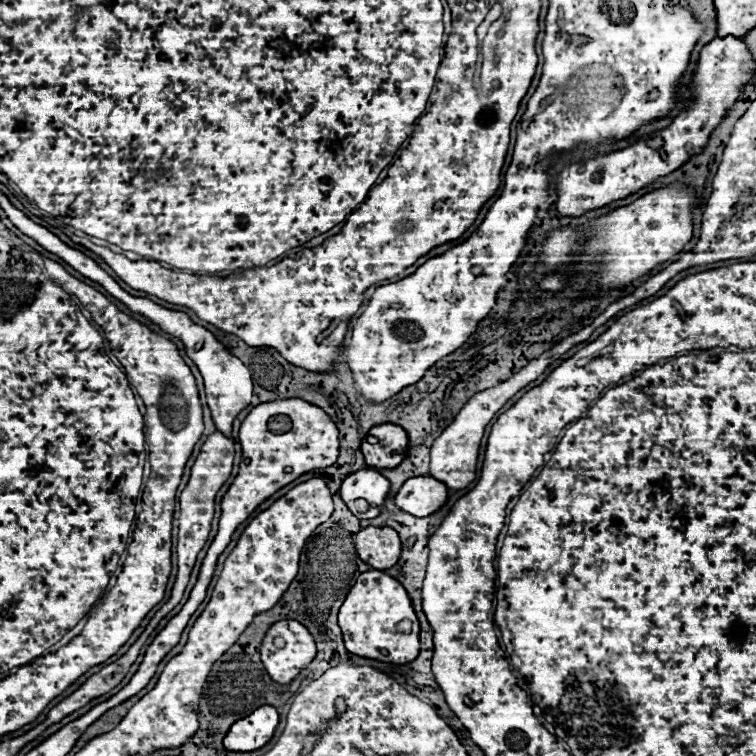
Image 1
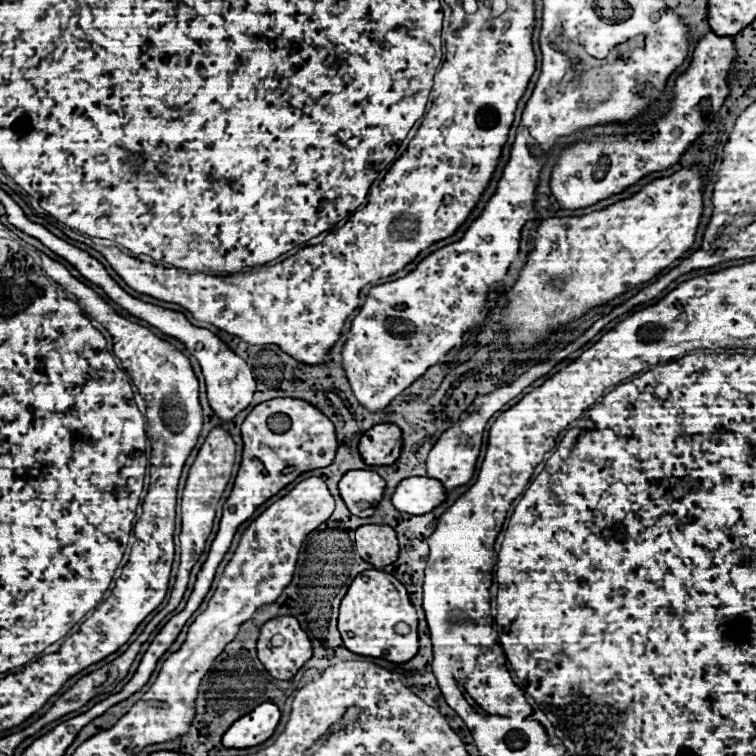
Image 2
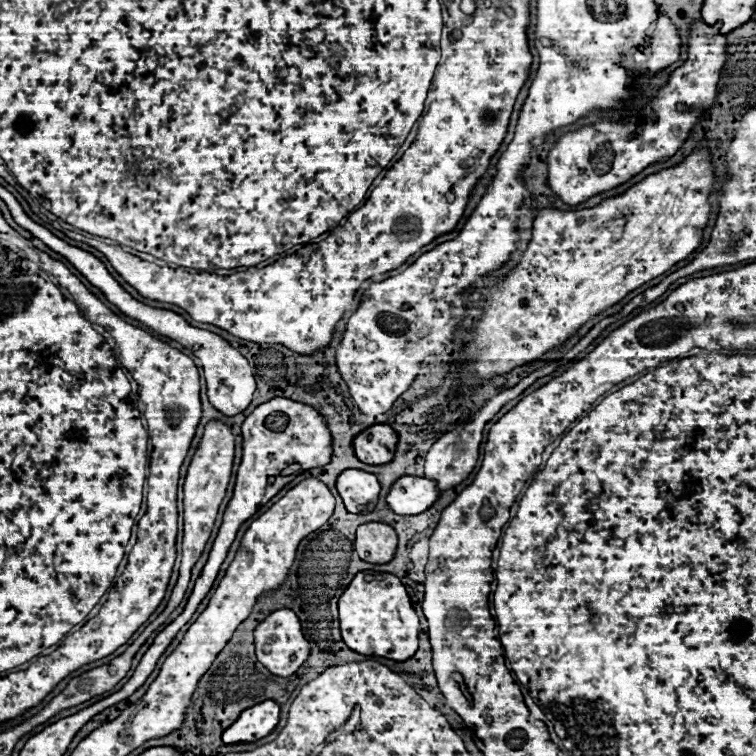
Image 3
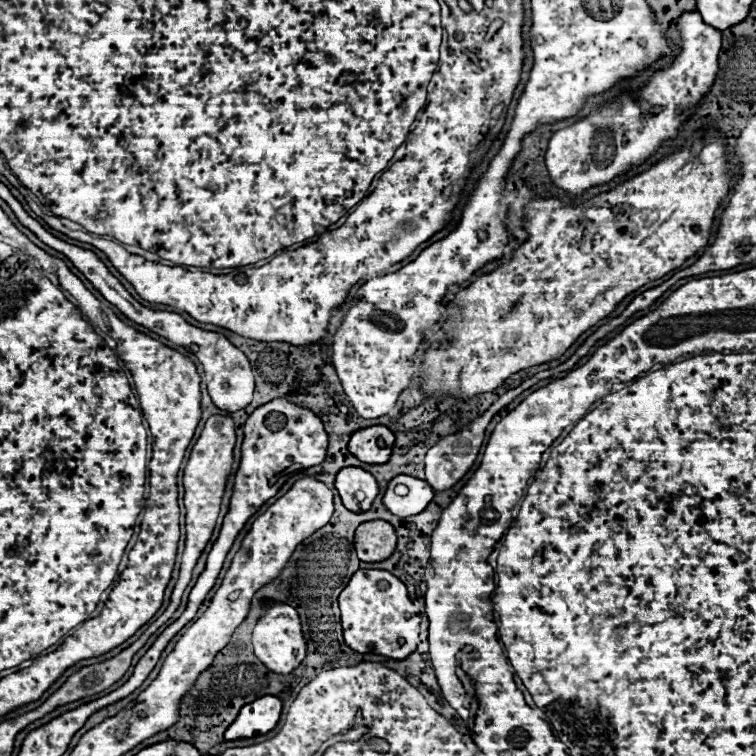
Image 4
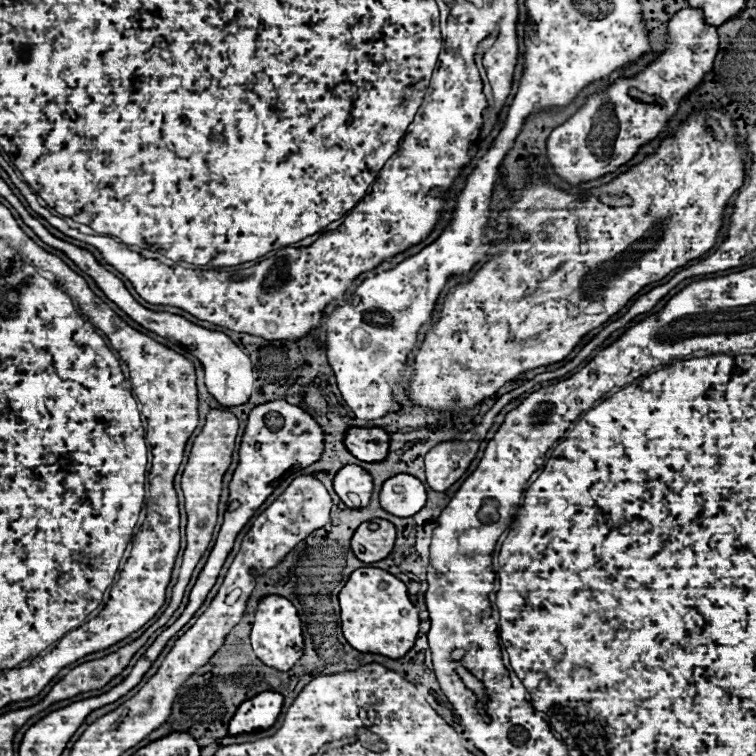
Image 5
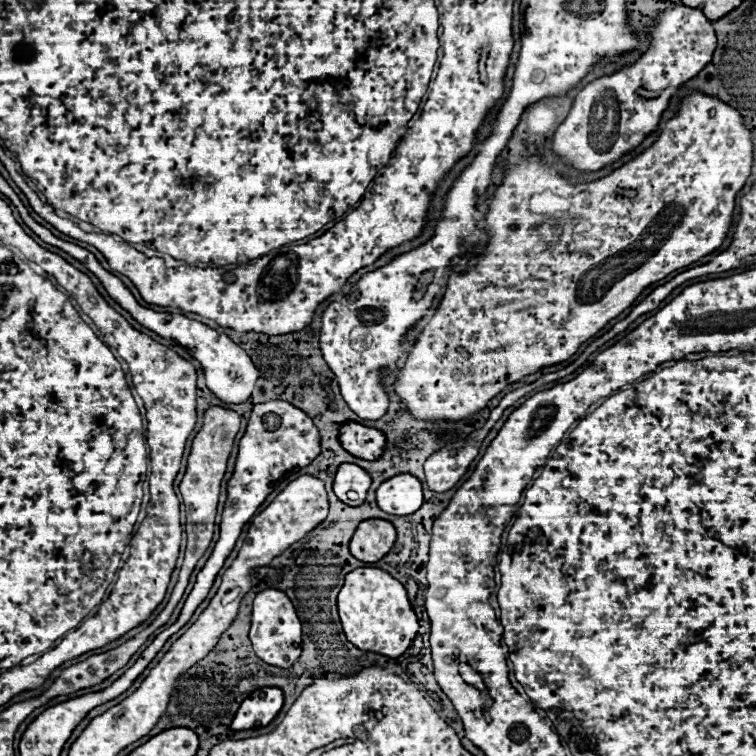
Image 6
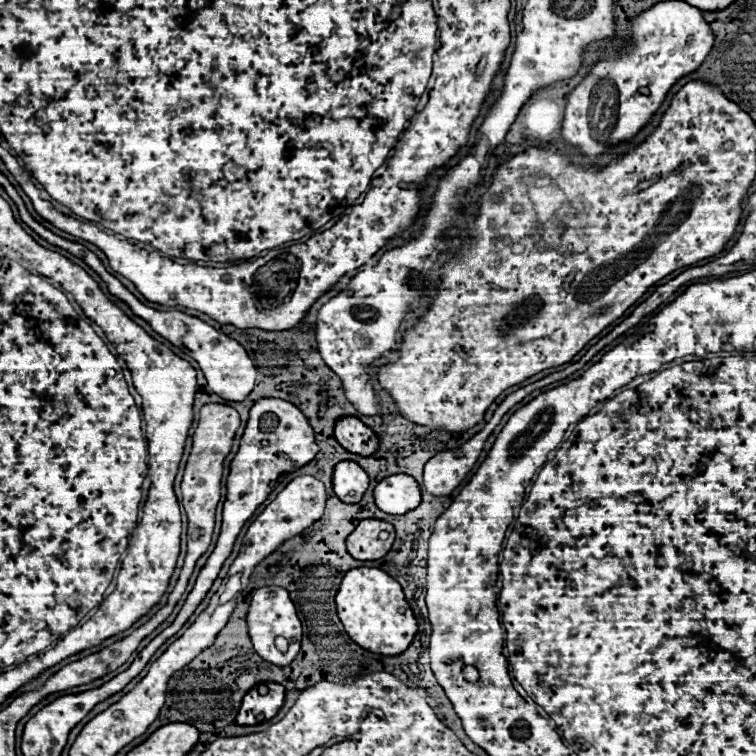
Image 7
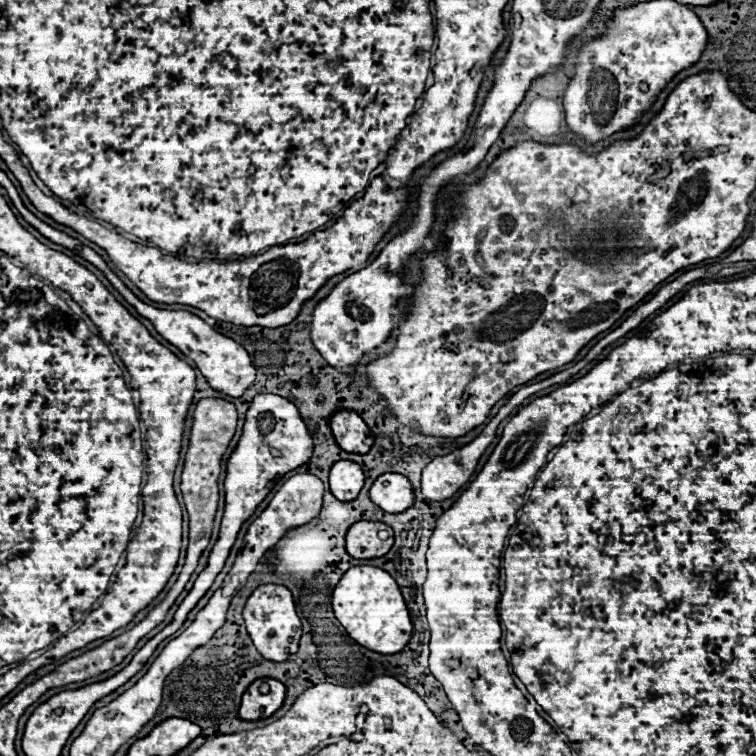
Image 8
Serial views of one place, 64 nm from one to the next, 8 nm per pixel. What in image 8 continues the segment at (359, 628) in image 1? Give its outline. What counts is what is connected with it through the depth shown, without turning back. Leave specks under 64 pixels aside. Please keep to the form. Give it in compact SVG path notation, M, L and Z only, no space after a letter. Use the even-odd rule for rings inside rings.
M354 566L346 570L332 592L334 614L352 640L378 654L398 654L412 638L412 618L396 580L374 566Z

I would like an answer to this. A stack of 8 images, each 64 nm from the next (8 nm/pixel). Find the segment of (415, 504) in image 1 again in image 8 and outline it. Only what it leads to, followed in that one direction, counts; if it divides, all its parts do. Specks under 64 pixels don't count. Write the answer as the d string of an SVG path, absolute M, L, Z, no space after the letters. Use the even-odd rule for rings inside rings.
M382 474L370 488L370 500L388 514L400 514L414 506L416 496L410 480L402 474Z

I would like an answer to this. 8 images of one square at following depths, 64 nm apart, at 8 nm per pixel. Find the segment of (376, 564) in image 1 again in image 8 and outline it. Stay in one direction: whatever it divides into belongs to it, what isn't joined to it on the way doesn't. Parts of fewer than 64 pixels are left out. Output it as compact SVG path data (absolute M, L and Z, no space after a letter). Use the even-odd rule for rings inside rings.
M360 520L346 534L346 550L354 558L360 558L360 560L384 556L392 548L392 542L394 542L392 530L384 522ZM382 530L386 530L390 534L390 538L380 540L380 532Z

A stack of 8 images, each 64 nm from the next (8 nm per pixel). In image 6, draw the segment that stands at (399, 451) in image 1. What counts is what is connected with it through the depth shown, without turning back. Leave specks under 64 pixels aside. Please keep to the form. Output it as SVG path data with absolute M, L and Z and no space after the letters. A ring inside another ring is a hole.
M346 422L340 428L340 442L350 454L362 460L378 460L386 448L386 436L380 430L358 422Z

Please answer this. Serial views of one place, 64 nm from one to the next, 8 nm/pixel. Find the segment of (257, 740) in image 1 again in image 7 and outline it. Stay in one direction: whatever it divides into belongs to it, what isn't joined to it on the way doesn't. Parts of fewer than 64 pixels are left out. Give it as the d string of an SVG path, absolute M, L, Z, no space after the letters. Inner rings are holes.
M268 682L266 686L268 686L268 694L264 696L258 692L258 688L252 688L244 696L236 716L238 726L256 726L278 714L278 710L284 704L284 688L274 682Z

